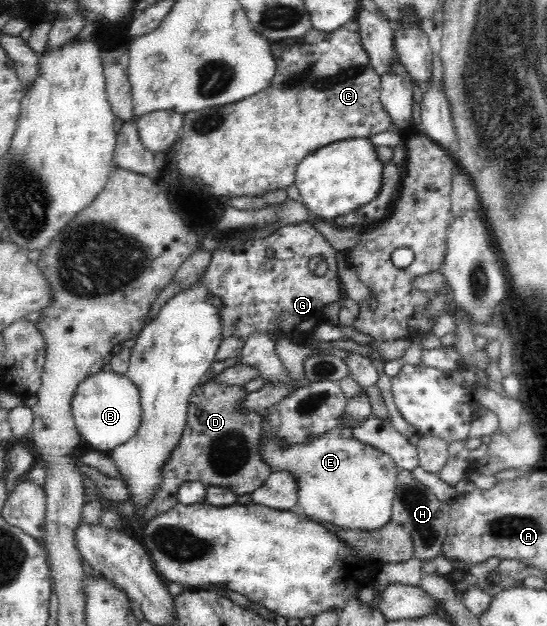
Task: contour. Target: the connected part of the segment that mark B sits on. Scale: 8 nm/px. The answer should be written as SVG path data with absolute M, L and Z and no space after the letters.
M100 370L78 384L71 397L71 412L80 437L98 452L109 454L133 438L141 425L141 395L127 374Z

